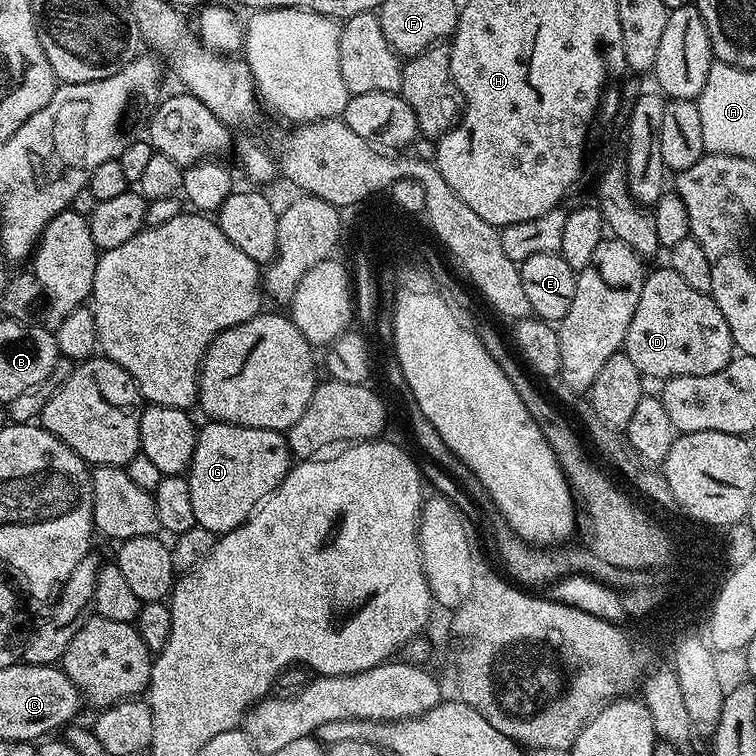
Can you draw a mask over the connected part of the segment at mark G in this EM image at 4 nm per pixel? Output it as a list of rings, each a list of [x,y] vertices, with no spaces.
[[[208,422],[205,425],[205,428],[203,425],[197,431],[194,458],[186,475],[197,525],[211,532],[223,534],[244,523],[254,509],[283,482],[284,476],[294,463],[294,457],[288,449],[288,437],[285,433],[265,428],[247,428],[241,424]]]

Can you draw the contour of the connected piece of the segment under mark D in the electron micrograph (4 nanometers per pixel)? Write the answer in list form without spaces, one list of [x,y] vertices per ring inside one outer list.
[[[663,267],[653,272],[651,269],[644,277],[638,310],[630,318],[622,351],[638,366],[641,376],[653,376],[657,382],[722,370],[734,355],[730,326],[722,318],[722,310],[718,310],[709,293],[694,290],[679,274],[674,274],[672,267]]]

